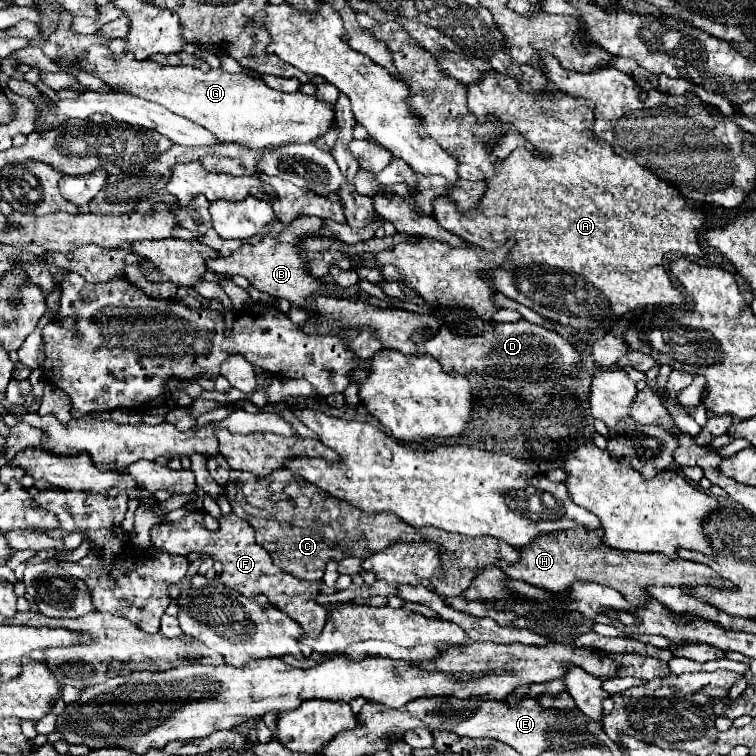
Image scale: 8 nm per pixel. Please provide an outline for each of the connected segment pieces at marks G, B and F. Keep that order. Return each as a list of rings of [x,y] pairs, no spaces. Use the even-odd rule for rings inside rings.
[[[89,47],[83,57],[59,59],[63,69],[77,67],[89,75],[99,77],[113,93],[129,93],[147,101],[159,103],[175,115],[181,115],[209,133],[219,141],[235,141],[253,149],[265,149],[271,145],[285,143],[311,143],[321,137],[333,123],[335,113],[327,111],[315,97],[297,93],[283,93],[267,87],[261,79],[237,73],[225,73],[211,69],[207,73],[197,67],[171,67],[153,61],[137,61],[131,51],[123,55],[111,53],[107,47]]]
[[[297,215],[291,223],[283,223],[283,229],[279,233],[269,233],[257,239],[257,243],[243,241],[243,245],[231,253],[229,257],[217,257],[209,259],[207,267],[217,273],[219,277],[233,277],[233,275],[243,275],[251,281],[253,287],[259,291],[269,293],[271,297],[283,297],[289,303],[295,303],[297,307],[305,307],[307,299],[313,297],[323,285],[319,279],[313,279],[309,273],[303,271],[303,261],[299,257],[299,239],[301,235],[313,233],[321,229],[321,219],[319,217],[309,217],[309,215]]]
[[[191,511],[179,521],[173,523],[159,523],[151,529],[151,541],[155,547],[167,551],[167,553],[177,553],[177,555],[189,555],[189,553],[209,553],[213,559],[221,561],[223,573],[221,581],[225,587],[235,589],[247,597],[253,597],[257,593],[263,593],[269,603],[279,607],[283,613],[287,613],[293,621],[301,625],[305,635],[319,635],[319,631],[325,625],[327,611],[315,601],[317,595],[321,593],[319,589],[309,589],[309,581],[301,581],[295,575],[289,575],[275,567],[273,559],[267,555],[267,551],[255,543],[255,535],[251,531],[251,525],[247,525],[243,519],[239,519],[235,513],[223,515],[219,519],[219,529],[209,531],[203,523],[203,511]]]

